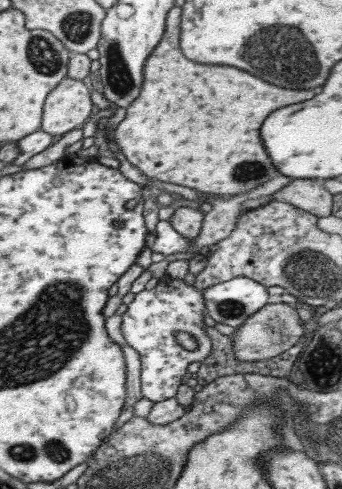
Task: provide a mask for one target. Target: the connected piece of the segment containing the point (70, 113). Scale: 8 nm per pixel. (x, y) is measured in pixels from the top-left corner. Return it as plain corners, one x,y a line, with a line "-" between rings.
64,77
44,98
39,129
54,136
81,127
95,111
89,93
82,81

